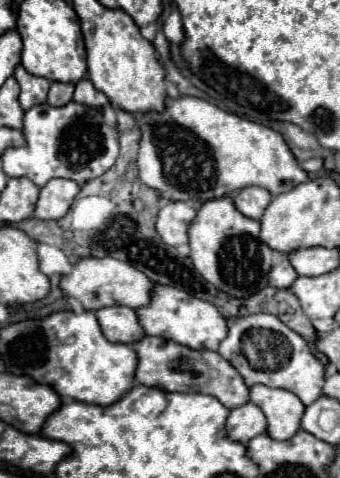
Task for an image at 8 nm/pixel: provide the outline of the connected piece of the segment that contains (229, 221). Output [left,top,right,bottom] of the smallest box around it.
[188,197,278,297]

